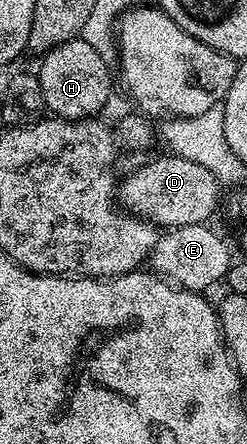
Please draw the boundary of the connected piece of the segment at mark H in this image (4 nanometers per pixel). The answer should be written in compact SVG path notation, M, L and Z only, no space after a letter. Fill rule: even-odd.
M79 36L52 48L42 55L41 61L43 63L37 67L37 73L43 93L43 105L54 117L93 118L100 113L98 110L110 100L112 67L107 66L101 56L97 54L96 49L83 42Z

